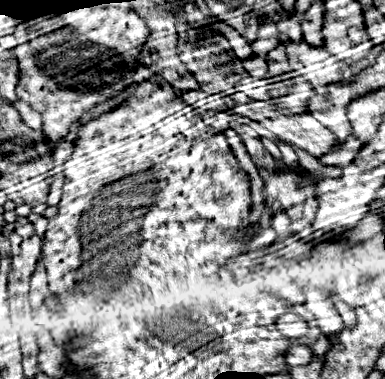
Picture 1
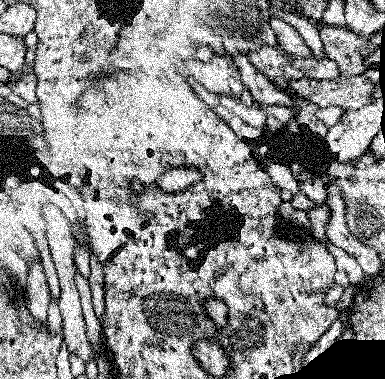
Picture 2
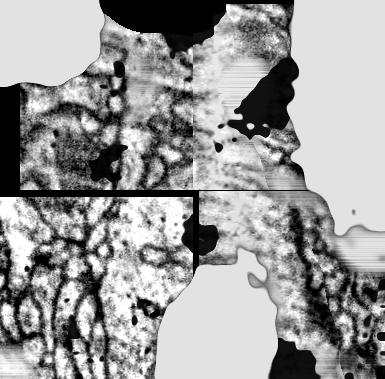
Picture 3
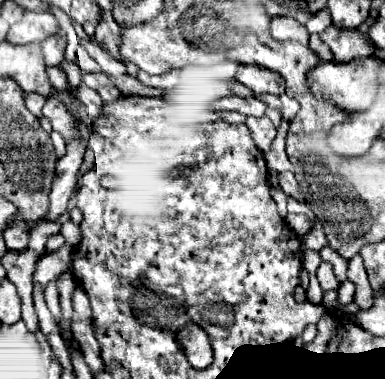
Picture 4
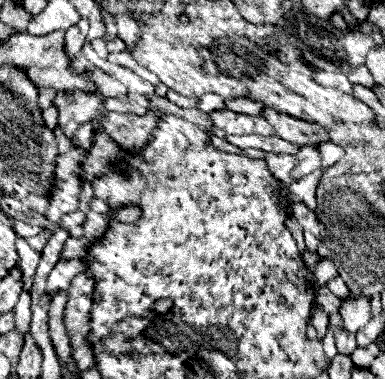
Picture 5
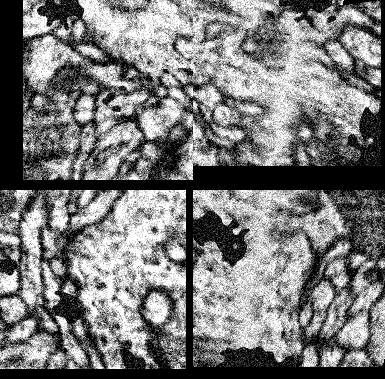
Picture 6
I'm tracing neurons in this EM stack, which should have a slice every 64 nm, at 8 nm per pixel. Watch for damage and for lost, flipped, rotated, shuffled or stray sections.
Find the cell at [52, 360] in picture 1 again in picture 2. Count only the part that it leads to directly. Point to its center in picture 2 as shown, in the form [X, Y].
[78, 368]

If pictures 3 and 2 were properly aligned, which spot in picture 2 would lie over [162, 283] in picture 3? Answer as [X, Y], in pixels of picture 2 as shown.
[150, 213]

